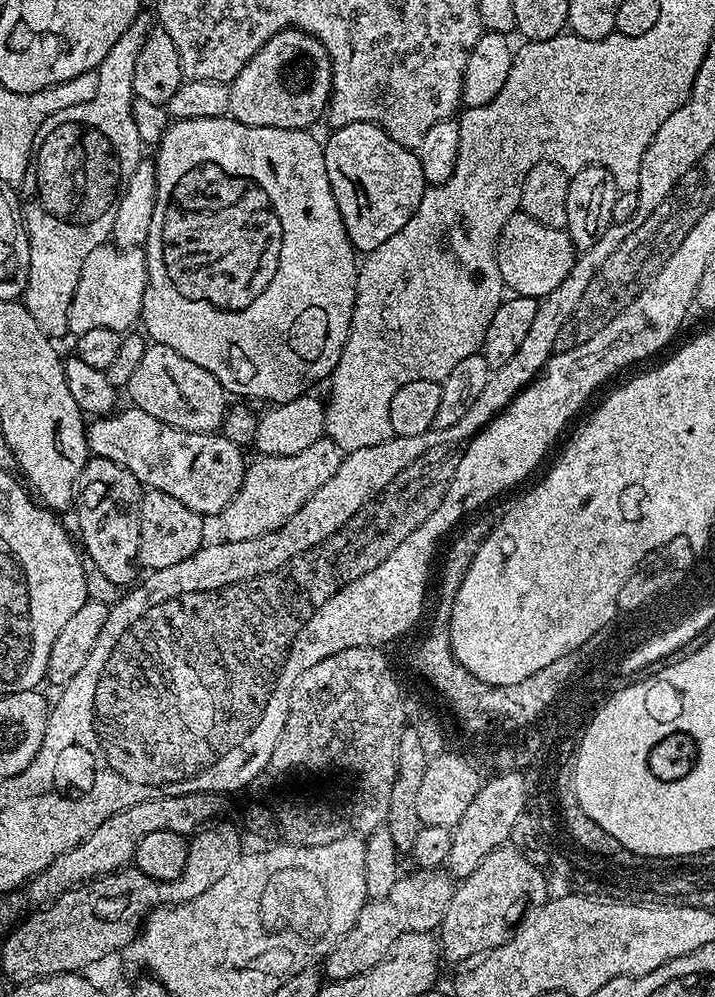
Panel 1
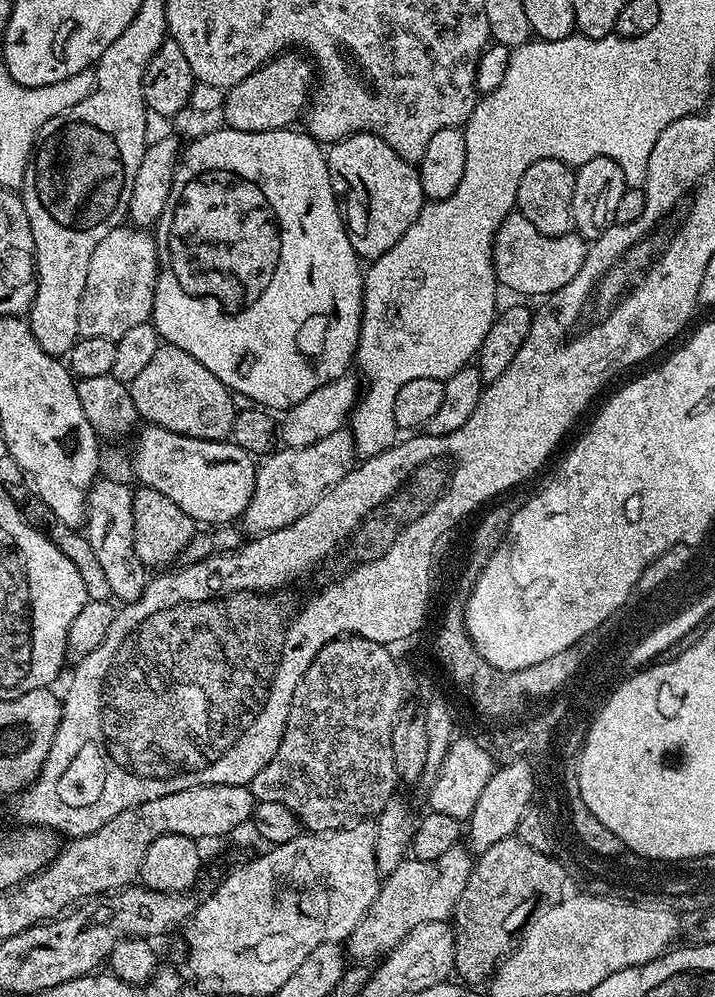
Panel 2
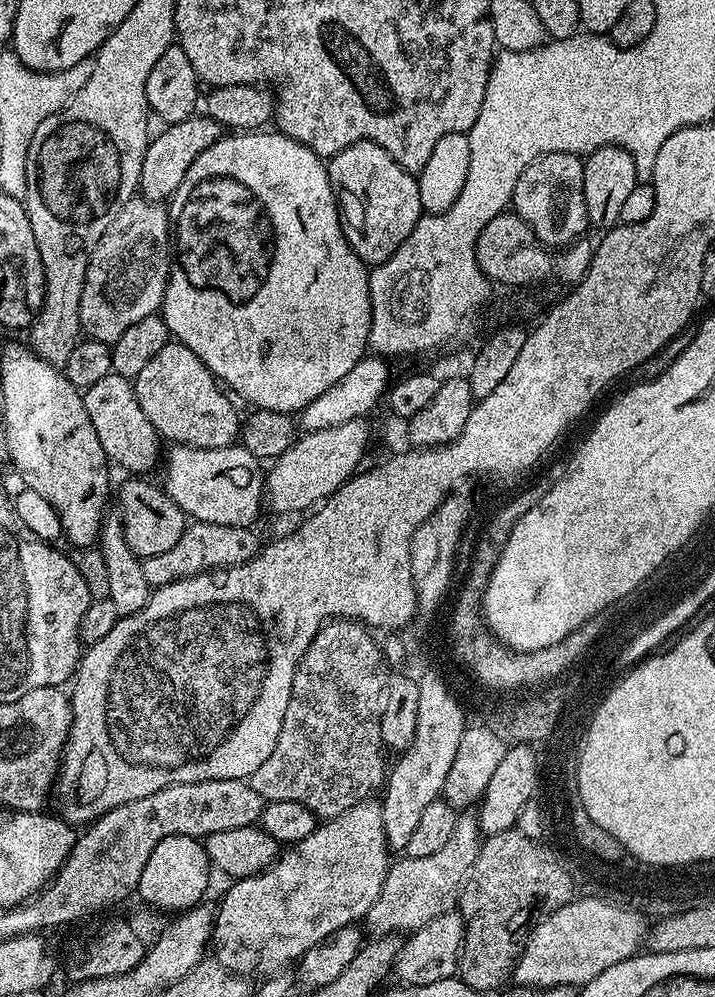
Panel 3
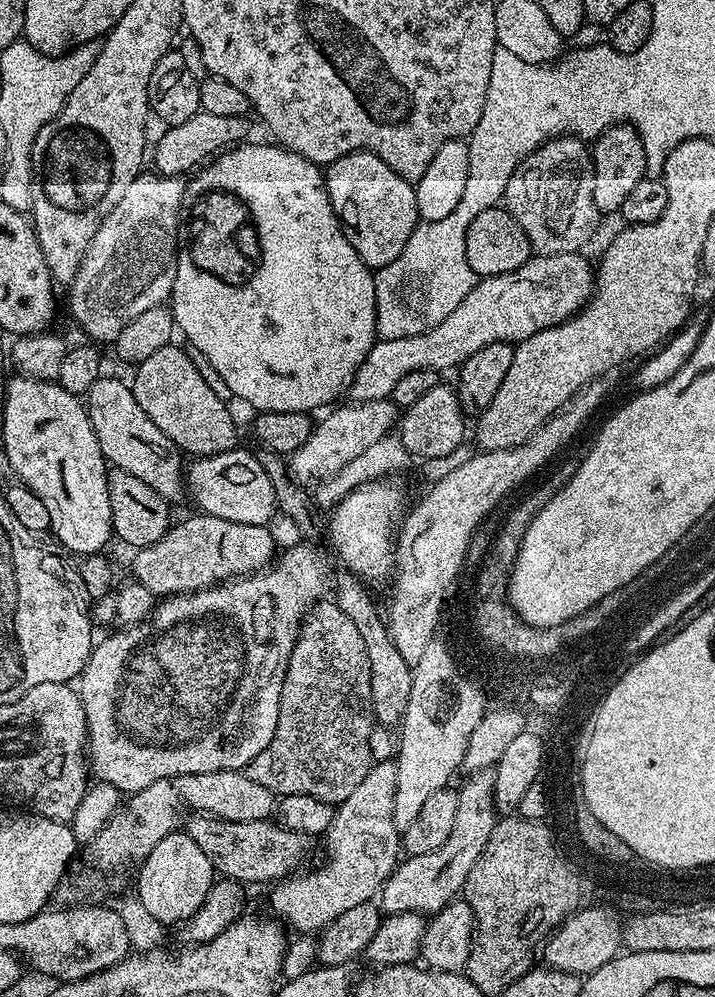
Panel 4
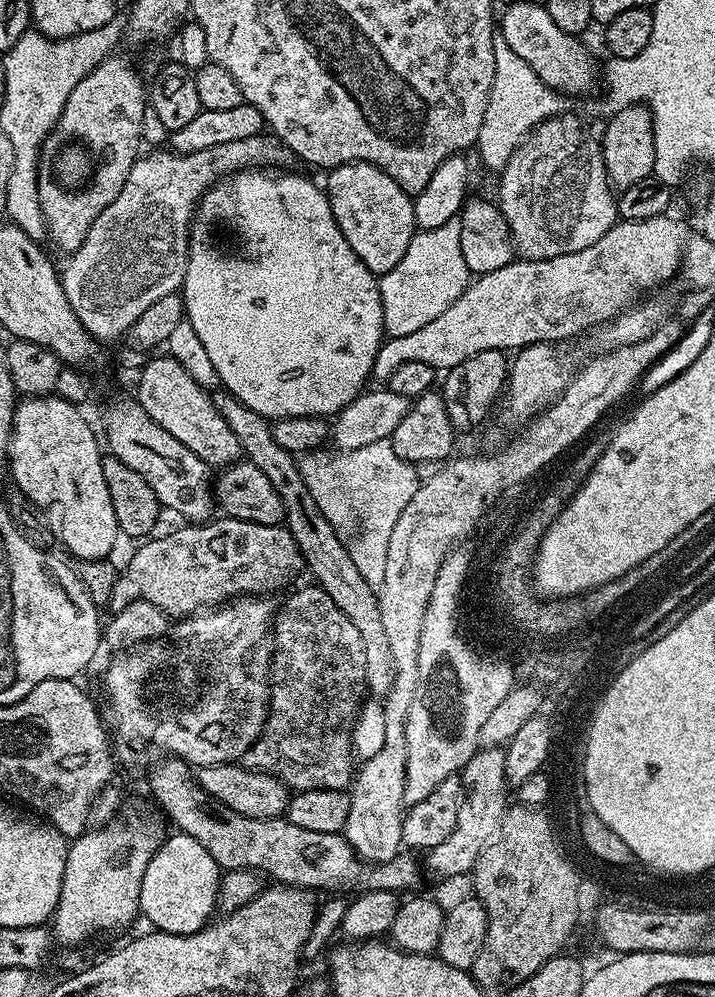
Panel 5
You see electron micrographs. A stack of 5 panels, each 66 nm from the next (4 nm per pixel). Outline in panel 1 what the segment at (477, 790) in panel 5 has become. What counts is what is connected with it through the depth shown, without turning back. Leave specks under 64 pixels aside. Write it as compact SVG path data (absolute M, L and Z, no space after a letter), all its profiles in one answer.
M443 867L416 868L409 876L408 873L401 875L386 898L365 903L354 926L350 926L350 930L323 961L323 975L329 981L354 978L385 960L388 951L398 942L398 938L402 938L402 934L439 929L442 918L446 918L446 906L450 906L455 889L452 873Z

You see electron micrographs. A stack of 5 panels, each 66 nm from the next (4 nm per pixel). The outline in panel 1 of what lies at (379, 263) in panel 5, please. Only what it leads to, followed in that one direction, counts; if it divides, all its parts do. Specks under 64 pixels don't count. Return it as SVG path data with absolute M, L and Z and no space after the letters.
M354 122L350 126L342 126L331 133L329 140L323 141L324 157L326 158L326 174L330 178L330 186L334 190L334 198L338 202L338 210L342 214L342 222L346 226L346 234L350 238L357 253L373 252L386 238L394 238L406 222L418 210L424 197L424 175L422 162L415 151L390 138L386 130L370 122Z

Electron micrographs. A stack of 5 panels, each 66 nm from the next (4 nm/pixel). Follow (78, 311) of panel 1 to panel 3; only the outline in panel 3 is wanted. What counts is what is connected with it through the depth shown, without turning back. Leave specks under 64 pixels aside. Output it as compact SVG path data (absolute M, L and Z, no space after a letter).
M134 198L118 210L114 222L106 226L106 234L98 238L98 246L88 258L86 282L82 286L80 326L85 337L101 340L110 346L115 344L134 322L155 316L164 302L166 282L170 279L170 225L168 209L163 203Z

